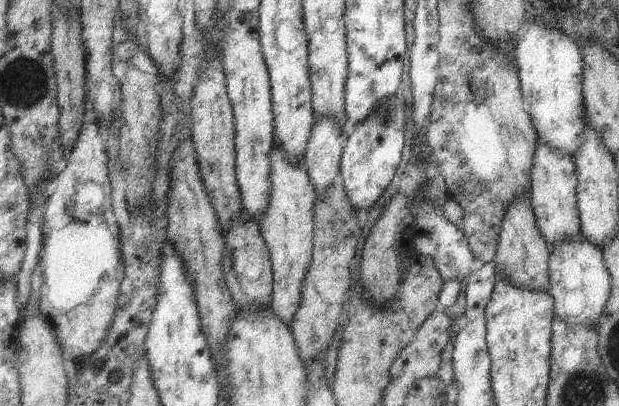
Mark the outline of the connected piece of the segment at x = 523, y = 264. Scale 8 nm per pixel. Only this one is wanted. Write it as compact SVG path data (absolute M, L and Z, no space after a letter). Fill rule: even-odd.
M529 195L518 196L510 205L501 223L499 241L493 261L494 270L516 288L548 294L549 247L536 225Z

